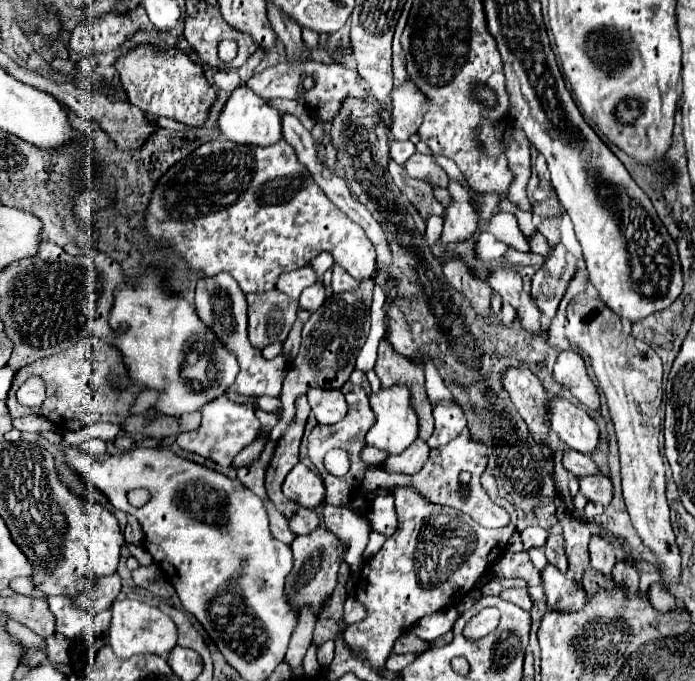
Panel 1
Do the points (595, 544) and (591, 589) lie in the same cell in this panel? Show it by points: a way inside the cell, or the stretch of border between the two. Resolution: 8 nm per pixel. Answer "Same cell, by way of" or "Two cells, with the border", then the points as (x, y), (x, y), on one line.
Two cells, with the border (591, 566), (597, 572), (603, 573), (605, 576), (611, 576)

